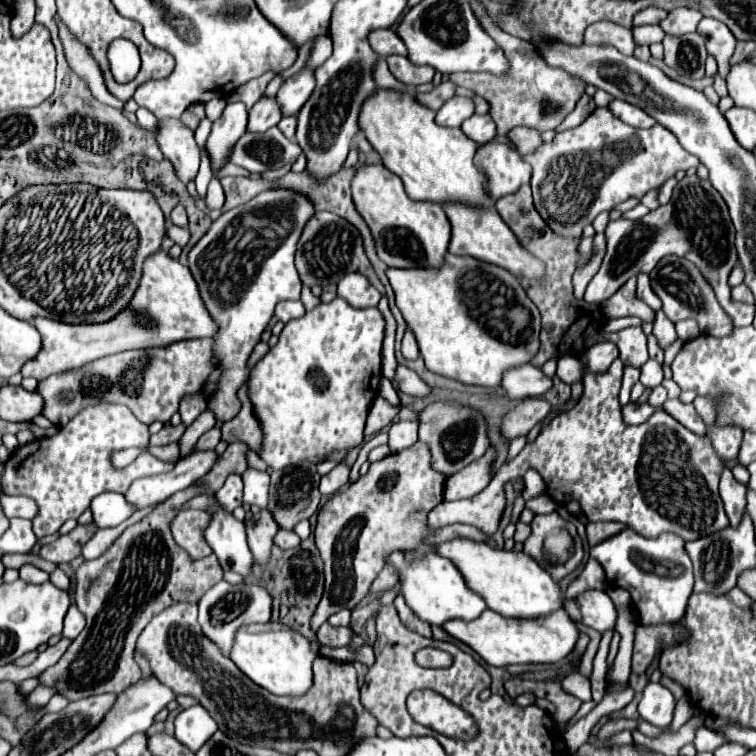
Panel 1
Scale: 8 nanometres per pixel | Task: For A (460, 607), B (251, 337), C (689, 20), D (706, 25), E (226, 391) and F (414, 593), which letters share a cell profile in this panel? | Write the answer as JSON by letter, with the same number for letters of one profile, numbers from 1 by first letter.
{"A":1,"B":2,"C":3,"D":4,"E":2,"F":1}

